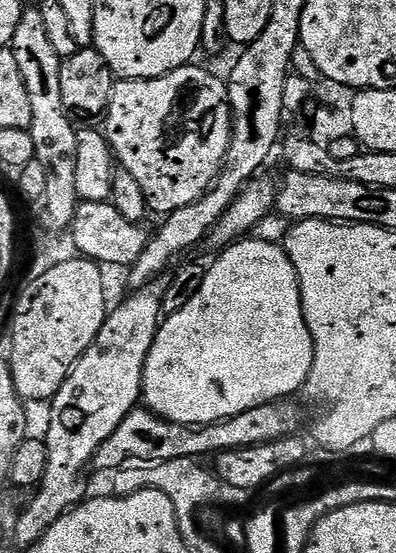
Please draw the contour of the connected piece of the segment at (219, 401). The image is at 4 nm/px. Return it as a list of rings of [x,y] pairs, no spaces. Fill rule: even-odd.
[[[245,238],[237,240],[219,253],[220,256],[211,265],[207,265],[202,290],[182,306],[182,310],[165,315],[160,329],[156,331],[154,342],[150,346],[150,354],[144,363],[144,391],[142,393],[143,403],[149,412],[156,413],[157,416],[166,418],[179,424],[213,424],[219,420],[229,420],[231,416],[242,414],[259,404],[270,404],[274,400],[282,400],[291,397],[291,392],[299,393],[304,384],[308,381],[310,366],[314,358],[314,346],[312,345],[312,335],[306,326],[306,318],[302,314],[302,298],[300,297],[300,283],[298,274],[290,262],[290,258],[284,253],[280,244],[260,241],[257,238]]]

